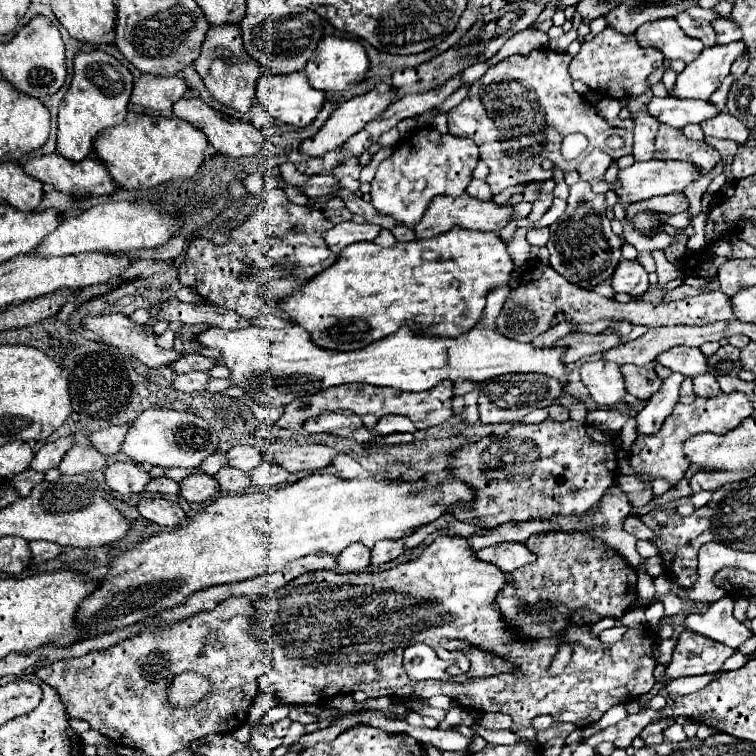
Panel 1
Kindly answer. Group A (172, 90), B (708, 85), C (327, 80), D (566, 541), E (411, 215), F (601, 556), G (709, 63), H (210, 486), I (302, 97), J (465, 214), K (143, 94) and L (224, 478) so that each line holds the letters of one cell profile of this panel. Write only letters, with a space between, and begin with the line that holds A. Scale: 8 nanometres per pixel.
A K
B G
C
D F
E
H
I
J
L

